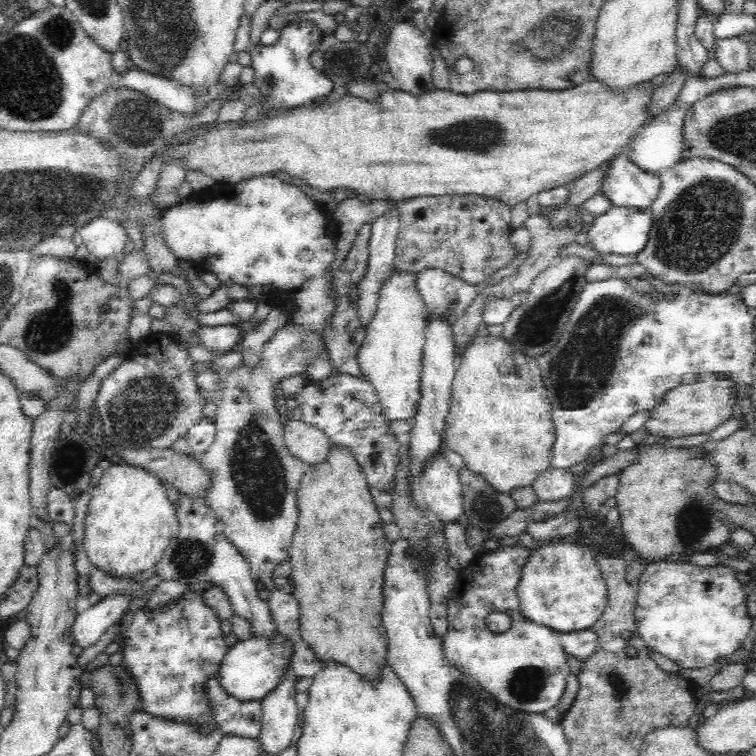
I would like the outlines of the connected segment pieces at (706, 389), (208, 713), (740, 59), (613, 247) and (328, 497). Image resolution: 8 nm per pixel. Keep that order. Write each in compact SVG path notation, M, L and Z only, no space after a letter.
M700 374L699 381L693 384L681 384L665 392L656 406L646 414L642 428L653 438L680 438L692 434L710 433L722 424L732 413L731 384L720 380L715 374Z
M186 590L160 606L150 606L150 610L144 607L136 611L124 611L116 624L115 642L120 647L119 668L132 678L142 712L156 721L194 728L199 731L200 737L208 737L220 729L221 722L211 702L209 683L221 680L220 666L231 648L226 642L226 634L220 629L220 617L206 603L204 591Z
M721 38L715 42L714 47L715 58L726 72L735 73L750 69L747 66L748 44L742 38Z
M612 206L604 215L596 216L589 238L593 240L593 249L602 253L622 256L638 256L646 249L653 228L653 214L627 207Z
M331 443L325 457L317 463L306 464L300 484L295 490L297 523L288 549L292 565L290 579L298 599L299 634L316 652L320 662L340 661L363 676L374 677L379 666L386 663L387 638L382 626L383 582L389 545L384 538L385 523L375 505L372 490L354 451L342 443Z

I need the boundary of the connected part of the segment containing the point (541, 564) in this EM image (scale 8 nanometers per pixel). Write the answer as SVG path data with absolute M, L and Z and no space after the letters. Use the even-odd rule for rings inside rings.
M578 537L574 539L551 539L550 541L543 541L534 550L529 549L520 569L519 581L515 586L515 593L522 614L528 620L553 628L558 632L592 628L606 608L608 594L598 558L599 554L596 554L592 543Z

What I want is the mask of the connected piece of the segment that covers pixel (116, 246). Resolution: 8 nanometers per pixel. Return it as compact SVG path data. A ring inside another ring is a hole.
M99 217L80 230L83 244L100 261L110 260L124 250L127 240L124 225Z

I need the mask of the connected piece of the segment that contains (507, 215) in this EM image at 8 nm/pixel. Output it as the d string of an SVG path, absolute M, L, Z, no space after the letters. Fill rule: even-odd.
M478 195L420 196L404 201L397 206L400 232L396 236L394 266L418 274L440 269L464 283L481 287L490 276L516 260L518 253L510 244L512 214L509 206L496 197Z

